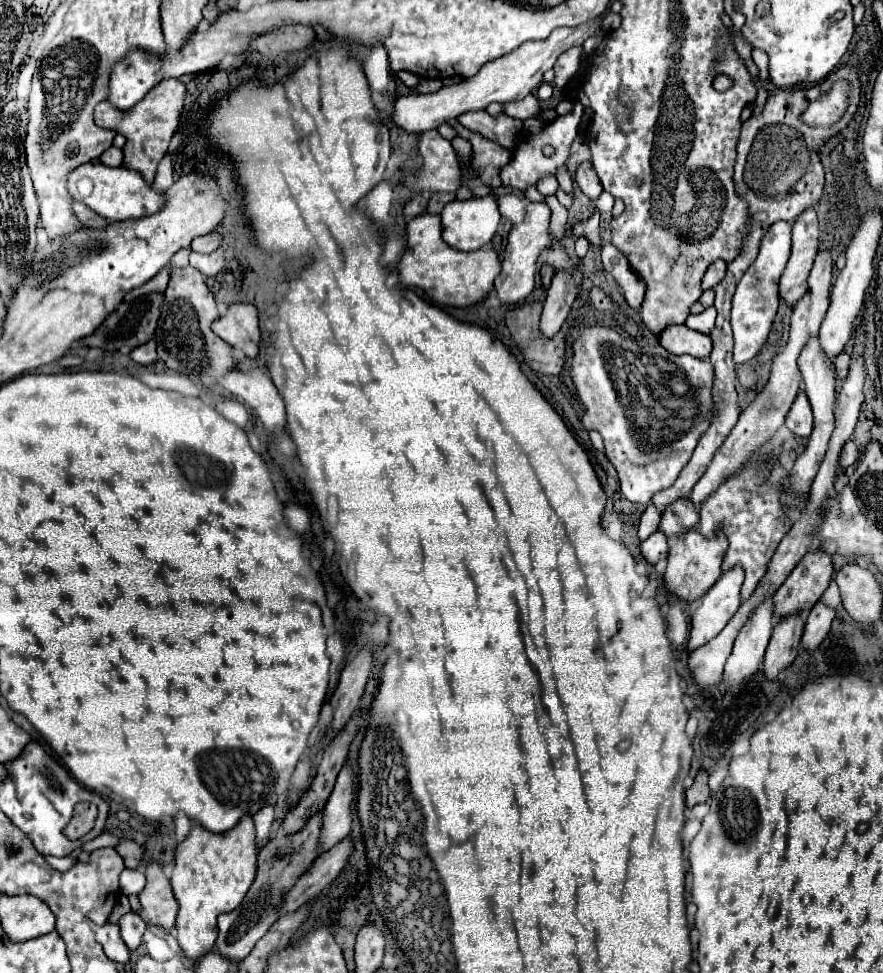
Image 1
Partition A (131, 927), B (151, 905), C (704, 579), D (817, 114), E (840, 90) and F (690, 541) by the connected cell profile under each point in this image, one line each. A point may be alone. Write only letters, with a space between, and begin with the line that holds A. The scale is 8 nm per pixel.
A
B
C F
D E

